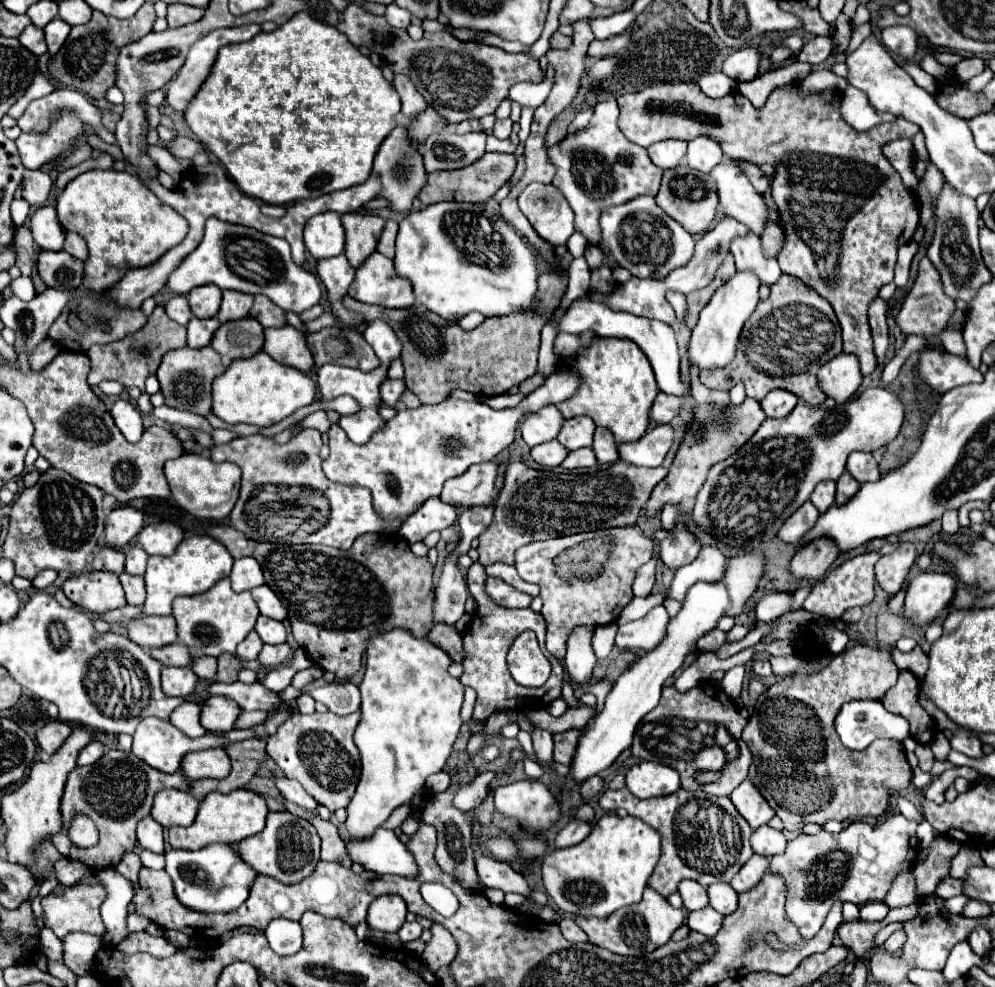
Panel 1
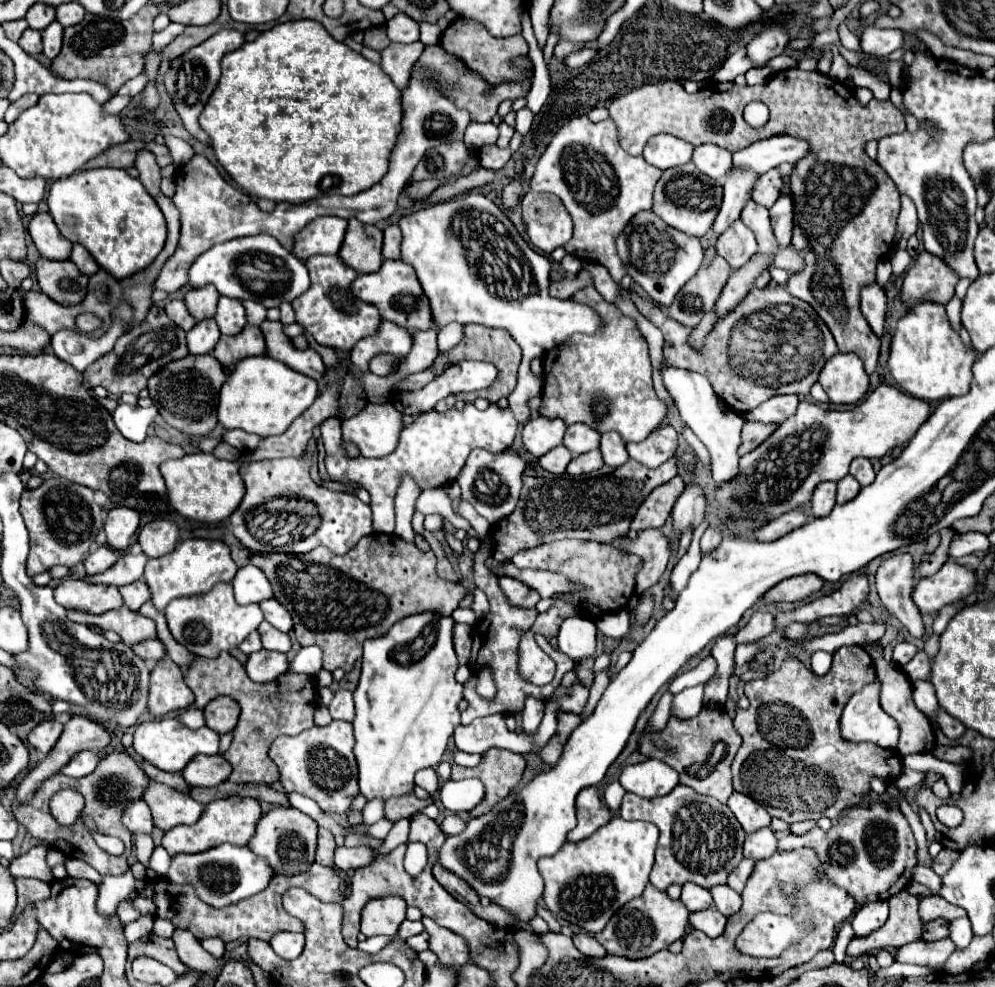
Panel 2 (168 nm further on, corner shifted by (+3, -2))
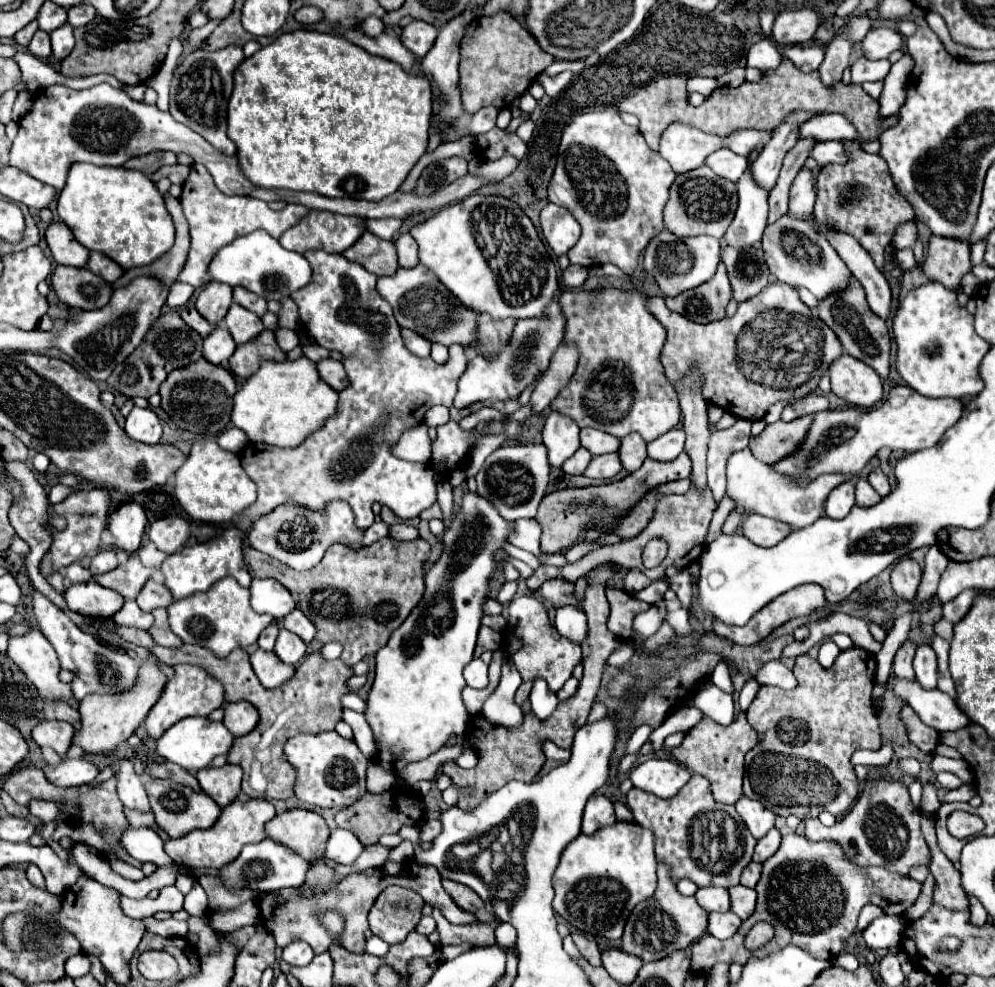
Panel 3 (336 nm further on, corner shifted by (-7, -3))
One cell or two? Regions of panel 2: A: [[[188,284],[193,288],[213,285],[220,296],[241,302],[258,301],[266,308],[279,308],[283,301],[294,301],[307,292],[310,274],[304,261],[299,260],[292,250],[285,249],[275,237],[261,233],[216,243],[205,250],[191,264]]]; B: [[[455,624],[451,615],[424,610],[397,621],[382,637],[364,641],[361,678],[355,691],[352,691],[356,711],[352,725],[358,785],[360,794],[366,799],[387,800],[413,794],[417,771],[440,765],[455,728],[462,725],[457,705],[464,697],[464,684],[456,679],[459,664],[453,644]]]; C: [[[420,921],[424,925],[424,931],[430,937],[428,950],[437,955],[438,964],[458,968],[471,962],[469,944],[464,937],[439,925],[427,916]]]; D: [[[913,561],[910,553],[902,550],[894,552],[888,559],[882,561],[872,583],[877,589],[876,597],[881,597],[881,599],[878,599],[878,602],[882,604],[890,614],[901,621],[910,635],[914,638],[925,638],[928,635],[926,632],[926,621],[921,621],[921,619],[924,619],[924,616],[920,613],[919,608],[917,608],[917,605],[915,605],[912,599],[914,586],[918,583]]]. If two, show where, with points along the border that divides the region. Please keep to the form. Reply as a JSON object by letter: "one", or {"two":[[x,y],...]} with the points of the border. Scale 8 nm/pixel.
{"A":"one","B":"one","C":"one","D":"one"}

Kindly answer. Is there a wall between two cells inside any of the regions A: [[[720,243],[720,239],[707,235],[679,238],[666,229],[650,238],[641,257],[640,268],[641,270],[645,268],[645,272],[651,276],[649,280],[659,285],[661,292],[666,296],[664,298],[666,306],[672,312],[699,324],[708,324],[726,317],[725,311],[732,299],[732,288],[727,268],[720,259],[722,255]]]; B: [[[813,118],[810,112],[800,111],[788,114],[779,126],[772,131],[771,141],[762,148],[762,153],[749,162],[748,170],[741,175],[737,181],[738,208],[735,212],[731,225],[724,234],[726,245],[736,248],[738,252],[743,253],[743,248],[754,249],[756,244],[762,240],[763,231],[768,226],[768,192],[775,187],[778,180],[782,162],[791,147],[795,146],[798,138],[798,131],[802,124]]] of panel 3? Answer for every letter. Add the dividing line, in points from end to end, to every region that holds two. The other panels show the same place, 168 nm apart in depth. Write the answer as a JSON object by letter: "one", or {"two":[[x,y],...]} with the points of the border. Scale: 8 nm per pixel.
{"A":{"two":[[721,262],[712,276],[704,282],[677,295],[666,297]]},"B":{"two":[[748,168],[753,180],[767,192]]}}

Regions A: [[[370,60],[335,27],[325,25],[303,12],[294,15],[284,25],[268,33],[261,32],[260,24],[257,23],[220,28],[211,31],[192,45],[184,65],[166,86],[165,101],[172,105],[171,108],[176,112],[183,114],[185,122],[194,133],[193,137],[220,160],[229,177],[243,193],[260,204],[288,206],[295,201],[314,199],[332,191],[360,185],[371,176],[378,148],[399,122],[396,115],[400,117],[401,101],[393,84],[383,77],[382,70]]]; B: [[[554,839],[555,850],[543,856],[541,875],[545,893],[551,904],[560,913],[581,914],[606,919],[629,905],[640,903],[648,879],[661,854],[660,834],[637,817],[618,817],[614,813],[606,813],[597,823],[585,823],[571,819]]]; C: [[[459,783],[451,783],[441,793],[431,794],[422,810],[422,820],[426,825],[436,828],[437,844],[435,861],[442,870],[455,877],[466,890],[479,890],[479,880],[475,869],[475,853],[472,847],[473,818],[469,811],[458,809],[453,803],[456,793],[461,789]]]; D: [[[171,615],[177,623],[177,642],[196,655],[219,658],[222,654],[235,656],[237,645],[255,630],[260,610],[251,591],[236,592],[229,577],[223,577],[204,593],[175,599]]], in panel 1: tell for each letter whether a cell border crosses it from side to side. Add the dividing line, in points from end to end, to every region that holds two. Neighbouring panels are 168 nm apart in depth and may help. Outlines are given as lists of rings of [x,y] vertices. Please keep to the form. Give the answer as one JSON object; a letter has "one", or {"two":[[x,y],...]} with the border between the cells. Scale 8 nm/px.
{"A":{"two":[[261,32],[248,40],[224,44],[217,51],[207,75],[187,101],[182,113]]},"B":{"two":[[593,823],[590,831],[579,842],[571,847],[555,849]]},"C":"one","D":"one"}

